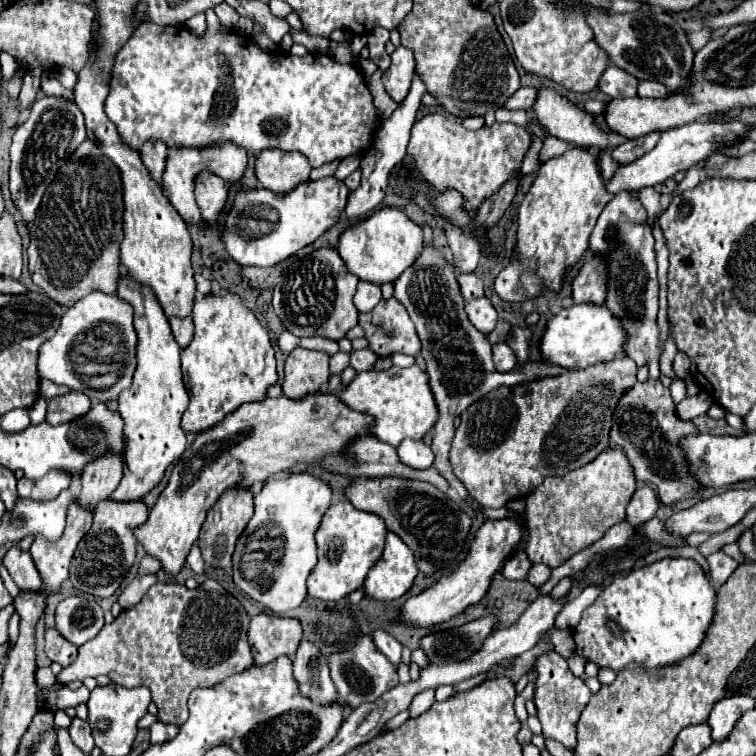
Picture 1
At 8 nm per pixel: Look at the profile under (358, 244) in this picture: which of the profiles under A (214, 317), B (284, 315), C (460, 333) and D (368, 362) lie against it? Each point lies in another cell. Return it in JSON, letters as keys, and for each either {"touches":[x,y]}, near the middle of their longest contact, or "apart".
{"A":"apart","B":{"touches":[345,265]},"C":{"touches":[411,263]},"D":"apart"}

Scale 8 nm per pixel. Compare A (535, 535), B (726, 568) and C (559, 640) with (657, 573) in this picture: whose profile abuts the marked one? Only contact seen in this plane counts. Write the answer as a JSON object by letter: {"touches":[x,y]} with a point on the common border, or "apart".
{"A":"apart","B":{"touches":[711,583]},"C":{"touches":[574,641]}}

